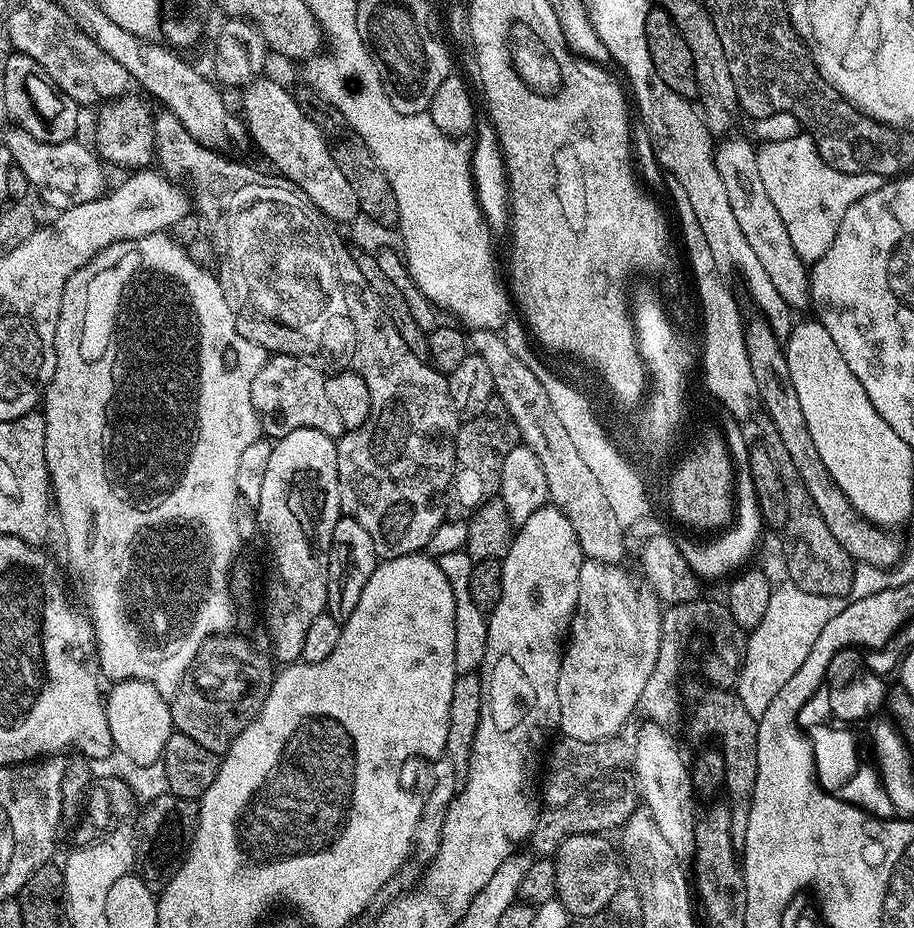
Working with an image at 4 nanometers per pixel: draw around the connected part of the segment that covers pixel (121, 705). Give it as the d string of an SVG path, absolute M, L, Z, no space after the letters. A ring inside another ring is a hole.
M121 680L111 687L106 692L104 713L110 726L110 738L114 738L115 751L121 752L132 766L150 766L163 761L166 742L174 731L169 700L162 698L162 694L145 680Z

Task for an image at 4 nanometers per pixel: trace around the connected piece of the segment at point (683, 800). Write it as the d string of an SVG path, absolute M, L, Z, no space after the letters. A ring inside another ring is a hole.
M644 722L640 733L634 739L634 751L630 761L636 767L635 783L638 785L639 799L643 807L654 814L658 830L662 830L666 842L673 848L674 854L681 862L688 862L696 855L696 812L697 793L692 786L692 773L689 761L684 760L676 740L669 729L662 724Z

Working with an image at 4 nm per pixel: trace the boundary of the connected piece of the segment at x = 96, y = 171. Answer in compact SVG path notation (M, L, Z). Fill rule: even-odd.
M12 126L7 129L4 144L12 155L11 163L26 174L33 193L41 196L52 210L63 210L70 206L82 206L82 202L96 200L106 191L104 185L105 165L91 147L79 144L73 138L66 142L42 142L34 138L34 134L26 134L26 130Z

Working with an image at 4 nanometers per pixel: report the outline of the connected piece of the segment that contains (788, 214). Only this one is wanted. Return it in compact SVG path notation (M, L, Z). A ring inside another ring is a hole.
M807 134L785 141L761 143L756 157L766 194L770 194L770 202L774 202L778 209L794 250L805 262L814 262L830 250L830 242L834 242L834 234L838 234L838 226L842 226L846 210L850 210L858 198L878 190L882 183L878 174L854 174L831 168L818 154L815 142Z

